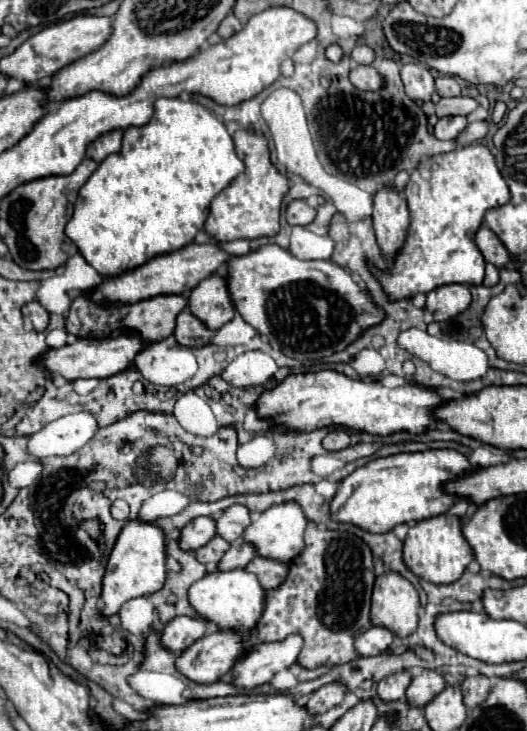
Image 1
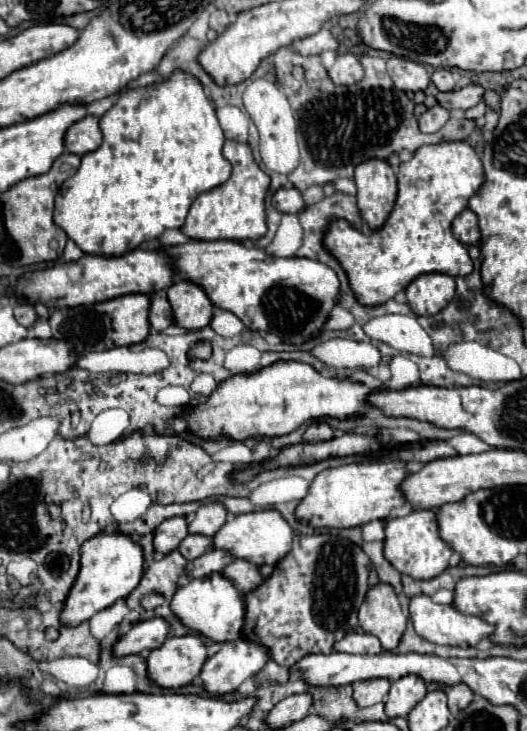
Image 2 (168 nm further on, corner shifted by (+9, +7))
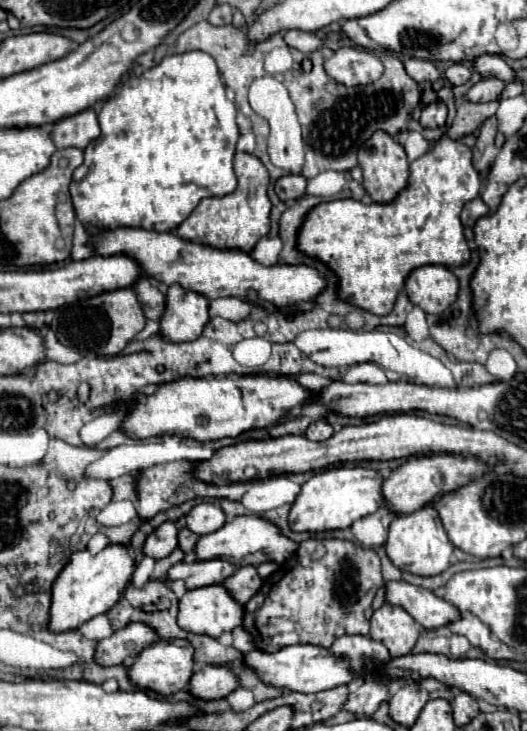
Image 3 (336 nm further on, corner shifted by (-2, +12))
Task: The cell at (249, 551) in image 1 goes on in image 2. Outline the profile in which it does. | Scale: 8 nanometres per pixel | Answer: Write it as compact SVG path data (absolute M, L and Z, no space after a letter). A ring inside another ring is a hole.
M208 551L204 553L204 557L198 557L196 561L192 561L192 571L188 571L188 575L192 577L208 577L208 573L220 573L228 563L232 561L232 555L228 551Z

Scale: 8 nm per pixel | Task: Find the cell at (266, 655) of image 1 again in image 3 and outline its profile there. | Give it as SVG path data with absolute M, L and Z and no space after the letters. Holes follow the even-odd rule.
M203 664L195 670L195 676L191 678L191 692L203 700L225 698L235 688L239 688L239 678L229 666Z

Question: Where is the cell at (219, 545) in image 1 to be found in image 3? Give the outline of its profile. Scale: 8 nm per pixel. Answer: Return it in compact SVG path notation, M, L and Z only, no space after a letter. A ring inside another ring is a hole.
M183 528L183 532L179 532L179 548L183 548L185 552L185 560L195 562L195 544L201 536L191 532L189 528Z

